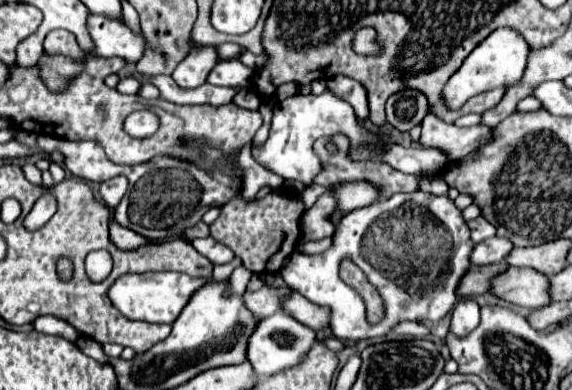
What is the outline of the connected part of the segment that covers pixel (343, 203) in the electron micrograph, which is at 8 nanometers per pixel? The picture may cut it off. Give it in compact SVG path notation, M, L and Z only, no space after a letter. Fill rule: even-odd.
M345 182L345 184L333 186L331 192L335 194L335 200L337 200L337 208L333 214L335 226L339 226L339 220L345 214L353 212L355 208L363 208L379 200L379 188L369 182Z

